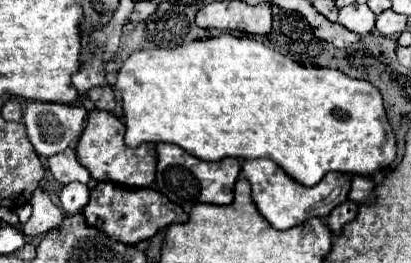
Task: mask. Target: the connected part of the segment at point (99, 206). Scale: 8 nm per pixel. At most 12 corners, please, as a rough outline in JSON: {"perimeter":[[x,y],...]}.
{"perimeter":[[97,183],[87,225],[137,245],[189,215],[153,189]]}

